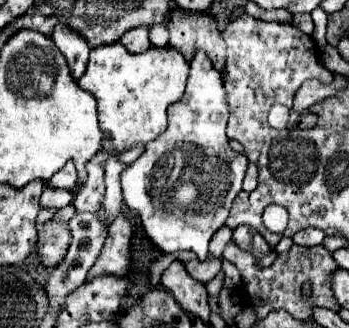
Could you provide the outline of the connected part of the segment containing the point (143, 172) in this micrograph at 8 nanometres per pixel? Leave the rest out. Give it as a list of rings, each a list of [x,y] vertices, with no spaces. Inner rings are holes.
[[[197,51],[195,57],[191,59],[191,73],[189,73],[189,79],[187,79],[187,89],[185,89],[185,95],[173,103],[167,111],[169,111],[169,125],[167,129],[151,143],[145,145],[145,151],[141,153],[141,157],[137,161],[133,161],[131,165],[125,167],[123,175],[121,175],[121,185],[123,185],[123,197],[125,197],[125,203],[127,207],[131,209],[137,209],[139,217],[141,217],[141,225],[145,229],[145,235],[151,239],[151,243],[161,251],[161,253],[175,253],[175,251],[195,251],[197,257],[203,261],[207,257],[207,247],[209,247],[209,241],[213,237],[213,233],[225,225],[225,219],[229,217],[229,211],[231,211],[231,203],[233,199],[237,197],[237,193],[241,191],[241,185],[243,185],[243,179],[245,179],[245,171],[247,171],[247,157],[243,153],[237,153],[229,147],[229,139],[225,135],[225,125],[227,125],[227,119],[229,119],[229,103],[227,103],[229,95],[227,95],[227,89],[225,89],[225,81],[223,81],[223,75],[221,71],[217,71],[213,67],[213,61],[205,55],[205,51]],[[181,143],[193,143],[197,145],[205,155],[211,155],[213,161],[219,163],[219,167],[215,167],[217,171],[213,171],[211,179],[205,181],[205,193],[199,193],[199,203],[193,205],[191,201],[187,203],[185,201],[185,207],[183,203],[177,203],[177,189],[169,189],[169,173],[171,173],[171,167],[173,167],[173,153],[181,147]]]

